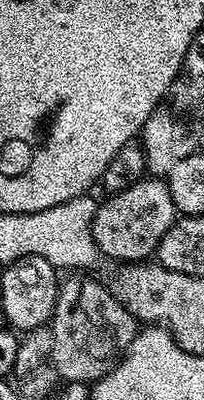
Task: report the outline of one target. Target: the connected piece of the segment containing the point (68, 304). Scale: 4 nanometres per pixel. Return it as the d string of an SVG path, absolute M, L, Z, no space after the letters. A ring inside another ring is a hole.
M71 279L62 284L57 297L57 305L55 313L51 317L49 325L57 325L57 329L51 329L53 333L53 353L51 358L53 366L59 372L60 380L69 383L85 383L90 384L92 381L98 381L112 371L116 363L119 362L121 356L131 346L132 339L137 334L137 321L131 314L126 311L111 294L106 286L103 287L93 280L87 279L82 283L79 279ZM93 299L103 299L107 301L107 329L103 333L101 327L101 309L99 315L85 315L87 319L83 319L79 325L75 325L75 305L89 305L89 301Z

